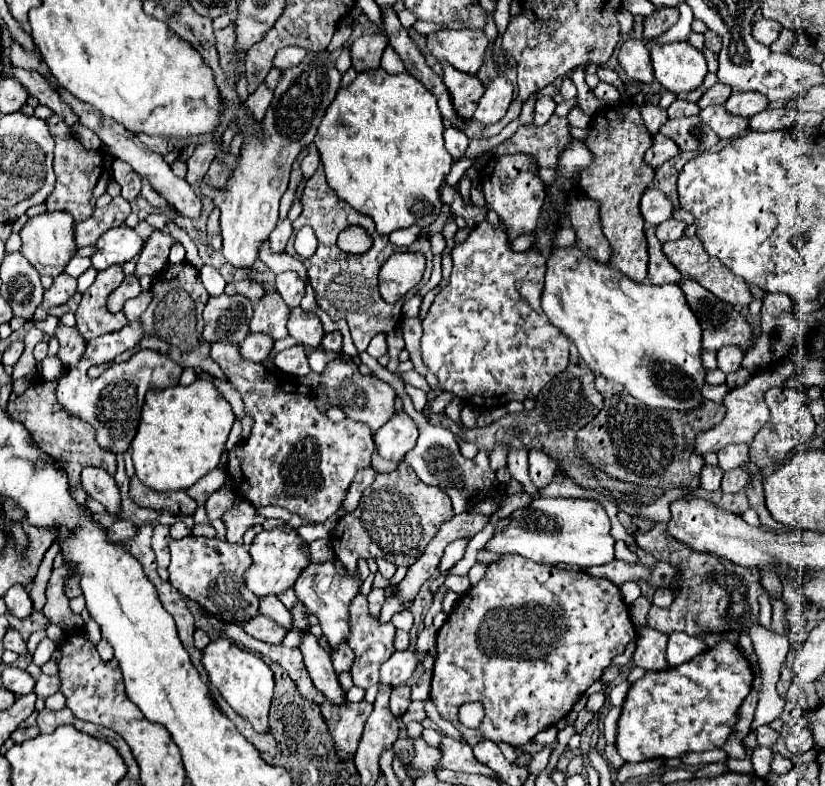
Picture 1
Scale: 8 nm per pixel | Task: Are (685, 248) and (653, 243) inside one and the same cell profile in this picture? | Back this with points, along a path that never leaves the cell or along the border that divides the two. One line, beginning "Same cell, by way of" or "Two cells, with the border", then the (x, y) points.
Two cells, with the border (663, 244), (662, 249), (666, 257), (683, 275), (683, 278)

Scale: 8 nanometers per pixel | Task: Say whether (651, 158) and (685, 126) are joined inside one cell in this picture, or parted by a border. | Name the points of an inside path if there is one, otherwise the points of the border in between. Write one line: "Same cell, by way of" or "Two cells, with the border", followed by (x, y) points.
Two cells, with the border (659, 132), (674, 141), (681, 152)

